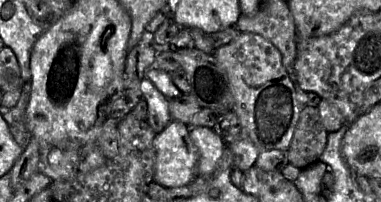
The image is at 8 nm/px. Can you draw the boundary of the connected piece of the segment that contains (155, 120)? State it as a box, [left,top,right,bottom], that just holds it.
[138,77,172,133]

